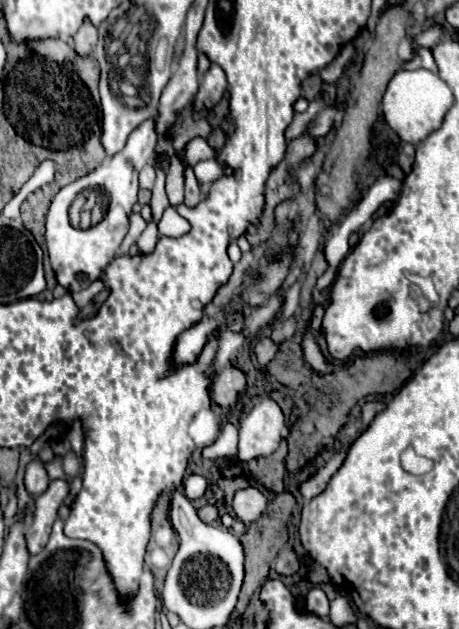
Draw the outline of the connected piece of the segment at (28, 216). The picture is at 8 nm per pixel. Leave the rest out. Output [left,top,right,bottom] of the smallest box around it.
[22,183,60,245]

